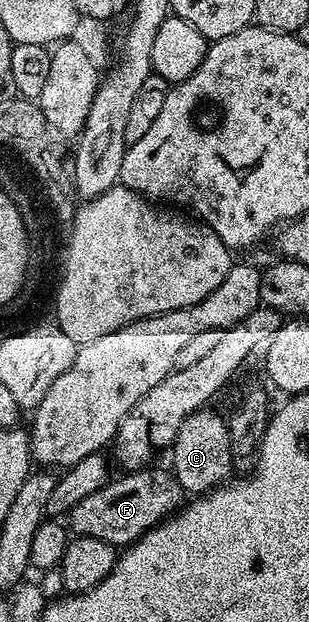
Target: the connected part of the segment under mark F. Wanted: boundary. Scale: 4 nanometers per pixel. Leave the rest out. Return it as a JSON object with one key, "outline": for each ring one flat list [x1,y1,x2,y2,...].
{"outline":[[157,466,140,468,137,472,124,472,120,477,109,479,102,490,94,490,78,506,68,511,66,524,77,537,98,538,115,546,133,544,142,534,168,519,185,503,184,487,176,481,171,471,164,472]]}

